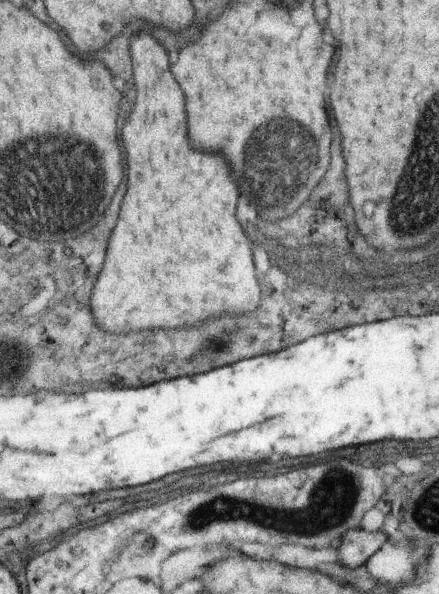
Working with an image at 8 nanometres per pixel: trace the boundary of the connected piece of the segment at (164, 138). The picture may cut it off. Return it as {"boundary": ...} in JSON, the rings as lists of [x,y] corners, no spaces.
{"boundary":[[[140,34],[132,40],[130,51],[140,92],[138,112],[132,114],[124,132],[128,166],[132,168],[130,190],[114,240],[109,244],[104,270],[92,291],[92,312],[98,324],[114,335],[157,329],[192,329],[211,319],[254,315],[263,303],[263,286],[258,280],[252,240],[242,224],[258,224],[258,208],[246,198],[240,202],[238,182],[224,156],[208,156],[192,148],[188,136],[186,94],[172,74],[166,48],[154,36]]]}

